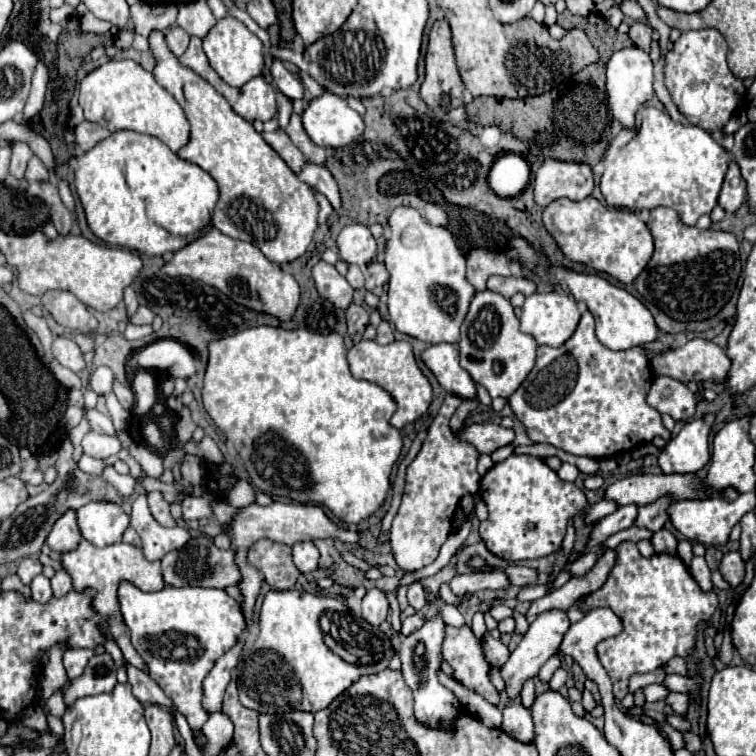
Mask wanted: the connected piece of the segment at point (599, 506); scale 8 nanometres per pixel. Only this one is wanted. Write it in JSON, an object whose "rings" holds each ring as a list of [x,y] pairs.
{"rings":[[[599,501],[599,503],[595,503],[595,505],[585,513],[585,523],[587,523],[587,525],[593,525],[593,523],[597,523],[599,519],[607,517],[609,513],[613,513],[615,509],[617,509],[617,505],[613,505],[613,501]]]}

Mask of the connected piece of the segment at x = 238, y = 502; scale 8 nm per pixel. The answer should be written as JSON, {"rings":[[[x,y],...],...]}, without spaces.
{"rings":[[[239,481],[233,487],[233,493],[229,493],[227,503],[231,507],[241,507],[241,505],[249,505],[255,501],[255,489],[249,485],[249,481]]]}

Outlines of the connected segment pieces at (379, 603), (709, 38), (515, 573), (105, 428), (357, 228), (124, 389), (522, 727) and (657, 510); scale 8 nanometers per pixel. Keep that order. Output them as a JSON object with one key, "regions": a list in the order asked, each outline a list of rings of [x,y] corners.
{"regions":[[[[373,587],[367,591],[367,595],[363,597],[363,617],[371,623],[371,625],[381,625],[385,621],[389,613],[389,601],[385,591]]],[[[717,29],[685,31],[679,41],[675,41],[673,51],[667,53],[665,85],[673,97],[673,103],[691,123],[705,131],[723,129],[729,117],[743,105],[747,93],[743,81],[729,71],[725,55],[727,43]]],[[[509,565],[505,567],[505,573],[509,575],[511,583],[517,587],[527,587],[537,583],[537,569],[533,567],[519,567],[519,565]]],[[[85,409],[85,417],[91,425],[91,431],[99,433],[99,435],[115,435],[113,423],[109,417],[105,417],[103,413],[99,413],[97,409]]],[[[351,223],[345,225],[337,237],[337,249],[339,257],[345,263],[355,263],[355,265],[367,265],[373,261],[377,253],[377,243],[369,231],[369,227]]],[[[115,379],[115,383],[113,383],[113,393],[117,395],[119,403],[121,403],[127,411],[135,411],[135,395],[133,395],[133,391],[131,391],[129,385],[119,383],[119,381]]],[[[507,703],[503,707],[501,731],[505,731],[509,737],[521,743],[531,743],[533,741],[533,721],[529,717],[529,711],[521,703]]],[[[663,497],[661,501],[655,501],[653,505],[645,505],[637,511],[635,527],[643,527],[649,531],[659,531],[667,521],[667,507],[671,505],[669,497]]]]}

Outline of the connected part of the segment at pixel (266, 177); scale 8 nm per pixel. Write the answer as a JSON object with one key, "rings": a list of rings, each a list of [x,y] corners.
{"rings":[[[153,31],[149,35],[149,45],[151,45],[151,53],[157,61],[155,69],[153,69],[153,77],[157,79],[159,85],[163,85],[175,99],[177,103],[183,107],[185,117],[191,125],[191,135],[185,147],[181,147],[177,151],[177,155],[185,161],[191,161],[195,165],[199,165],[201,169],[205,169],[219,185],[219,201],[215,205],[213,211],[213,219],[211,223],[225,235],[233,237],[233,239],[241,239],[247,243],[257,245],[263,255],[273,261],[273,263],[287,263],[293,261],[297,257],[301,257],[311,239],[313,233],[317,229],[317,211],[319,205],[313,197],[313,191],[309,185],[305,185],[303,181],[299,181],[299,177],[287,167],[287,163],[265,143],[265,139],[253,129],[253,125],[249,121],[245,121],[241,115],[237,115],[231,105],[225,101],[223,95],[219,95],[205,79],[201,79],[193,69],[181,65],[179,57],[171,53],[171,49],[167,47],[165,35],[161,31]]]}

